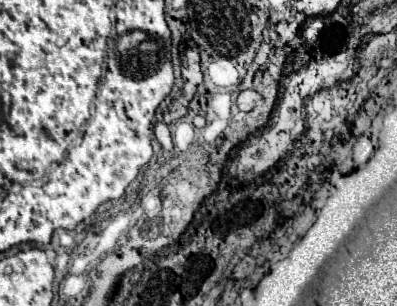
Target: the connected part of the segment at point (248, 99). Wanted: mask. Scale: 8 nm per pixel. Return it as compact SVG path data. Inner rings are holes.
M242 90L238 94L238 108L248 112L254 108L254 102L256 102L256 92L254 90Z

